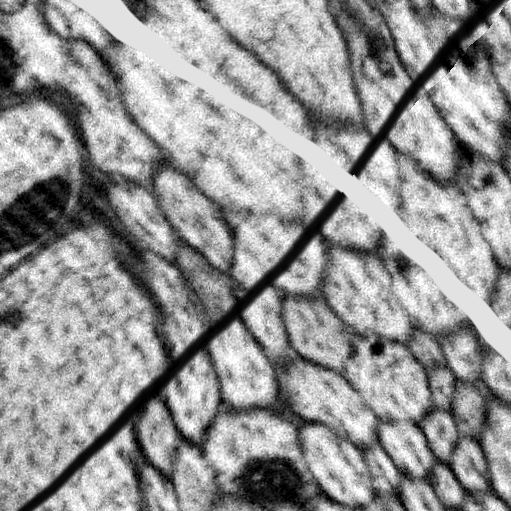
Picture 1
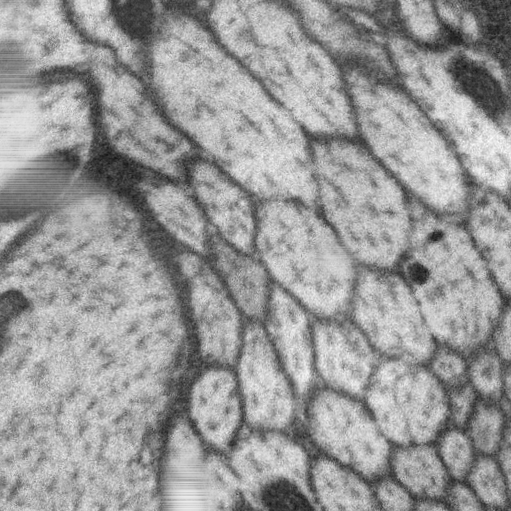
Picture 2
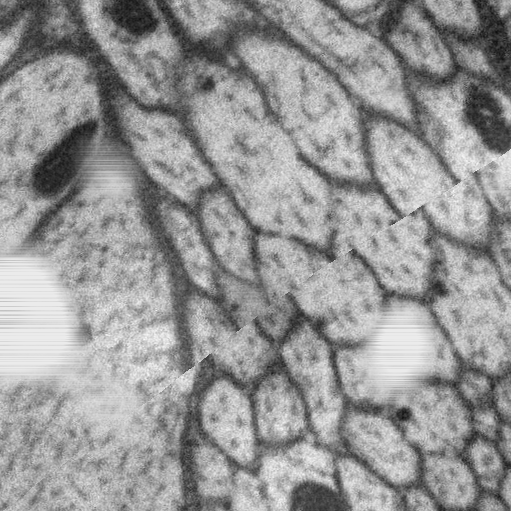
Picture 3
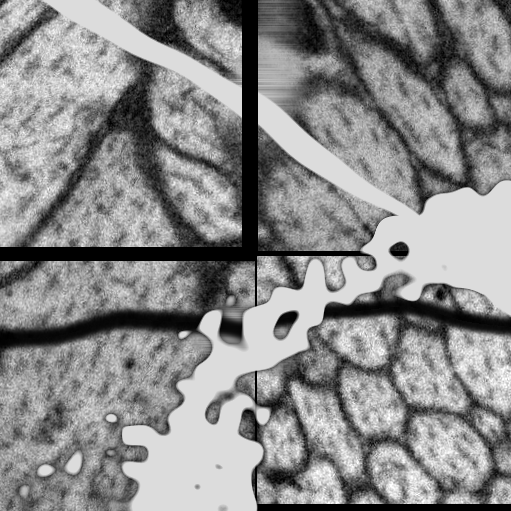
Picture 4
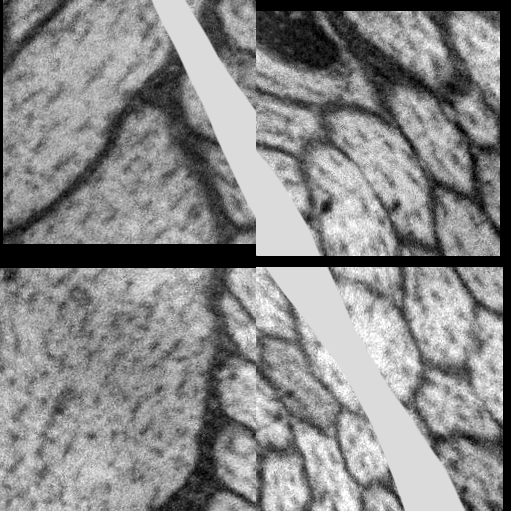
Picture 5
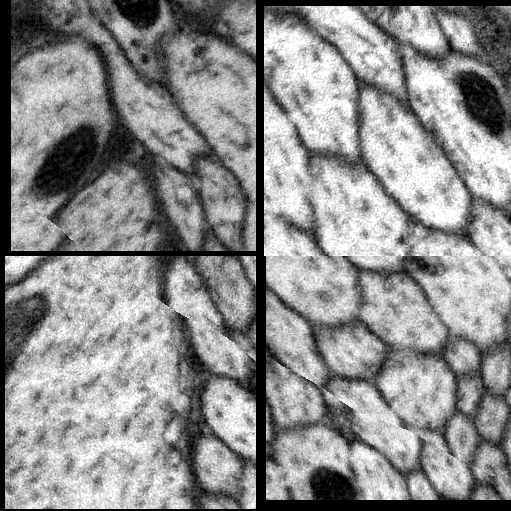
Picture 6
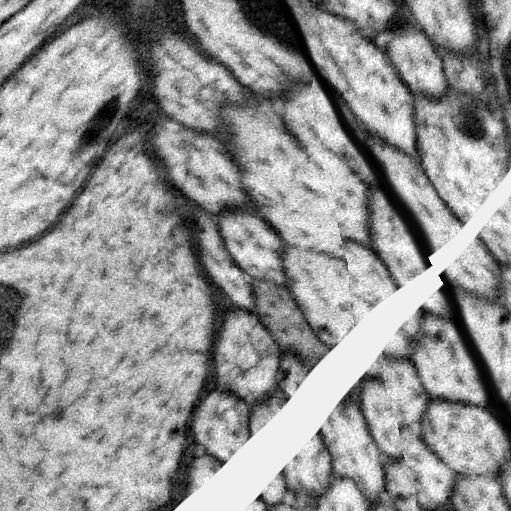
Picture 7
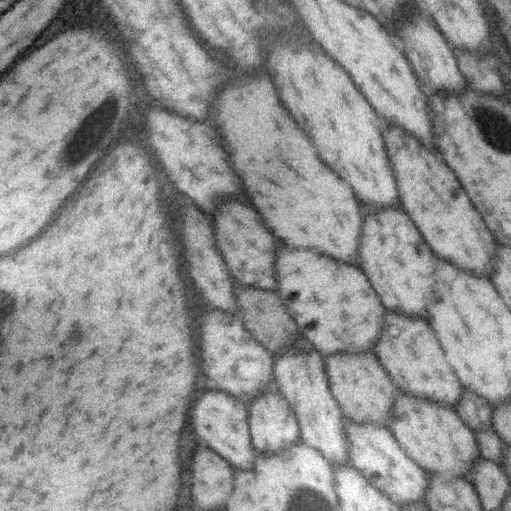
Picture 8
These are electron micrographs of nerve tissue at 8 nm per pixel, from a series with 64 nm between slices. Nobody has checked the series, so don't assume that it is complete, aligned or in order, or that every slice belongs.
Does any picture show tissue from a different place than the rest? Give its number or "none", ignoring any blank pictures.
none

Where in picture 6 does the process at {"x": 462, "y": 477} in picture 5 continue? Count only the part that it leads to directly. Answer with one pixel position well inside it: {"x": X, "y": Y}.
{"x": 421, "y": 388}

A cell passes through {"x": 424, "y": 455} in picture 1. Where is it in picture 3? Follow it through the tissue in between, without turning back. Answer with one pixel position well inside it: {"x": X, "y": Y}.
{"x": 450, "y": 480}

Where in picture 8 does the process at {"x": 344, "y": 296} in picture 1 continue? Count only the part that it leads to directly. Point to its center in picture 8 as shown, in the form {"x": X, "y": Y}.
{"x": 416, "y": 360}

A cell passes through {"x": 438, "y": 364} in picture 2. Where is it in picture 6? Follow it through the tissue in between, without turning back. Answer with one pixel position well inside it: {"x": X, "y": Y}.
{"x": 464, "y": 359}

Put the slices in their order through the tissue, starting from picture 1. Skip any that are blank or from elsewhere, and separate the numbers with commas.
1, 2, 6, 3, 8, 7, 4, 5

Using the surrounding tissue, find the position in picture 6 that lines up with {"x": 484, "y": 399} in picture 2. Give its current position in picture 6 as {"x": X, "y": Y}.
{"x": 488, "y": 375}

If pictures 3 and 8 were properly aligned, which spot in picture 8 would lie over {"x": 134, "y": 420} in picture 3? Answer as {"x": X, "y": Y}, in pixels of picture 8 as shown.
{"x": 117, "y": 428}

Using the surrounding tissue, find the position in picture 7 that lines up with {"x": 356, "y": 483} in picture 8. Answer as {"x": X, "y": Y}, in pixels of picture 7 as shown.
{"x": 382, "y": 506}

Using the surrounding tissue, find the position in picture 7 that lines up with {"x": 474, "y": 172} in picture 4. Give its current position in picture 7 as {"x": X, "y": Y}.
{"x": 435, "y": 162}

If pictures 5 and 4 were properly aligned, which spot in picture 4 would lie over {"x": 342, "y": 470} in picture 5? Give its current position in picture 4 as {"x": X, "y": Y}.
{"x": 350, "y": 441}

